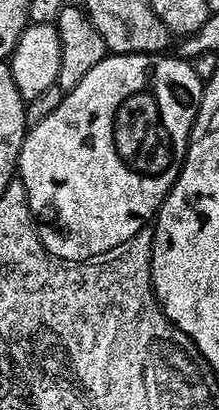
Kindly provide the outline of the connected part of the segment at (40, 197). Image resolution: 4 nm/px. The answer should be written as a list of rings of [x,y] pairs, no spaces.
[[[133,52],[130,56],[106,54],[103,62],[99,62],[99,66],[90,70],[83,78],[83,82],[79,82],[79,86],[66,92],[63,102],[59,102],[59,106],[55,106],[55,110],[51,110],[51,114],[47,114],[47,118],[43,118],[43,122],[32,125],[26,131],[25,141],[17,159],[16,175],[27,190],[27,202],[33,219],[40,225],[37,230],[39,238],[51,255],[58,256],[61,260],[79,260],[82,262],[93,262],[98,258],[108,257],[136,238],[139,230],[146,228],[150,221],[156,217],[157,211],[161,208],[165,196],[171,190],[171,186],[185,161],[185,155],[189,149],[189,135],[197,117],[203,87],[203,76],[200,76],[189,65],[192,63],[188,59],[177,54],[169,55],[142,54],[140,52]]]

